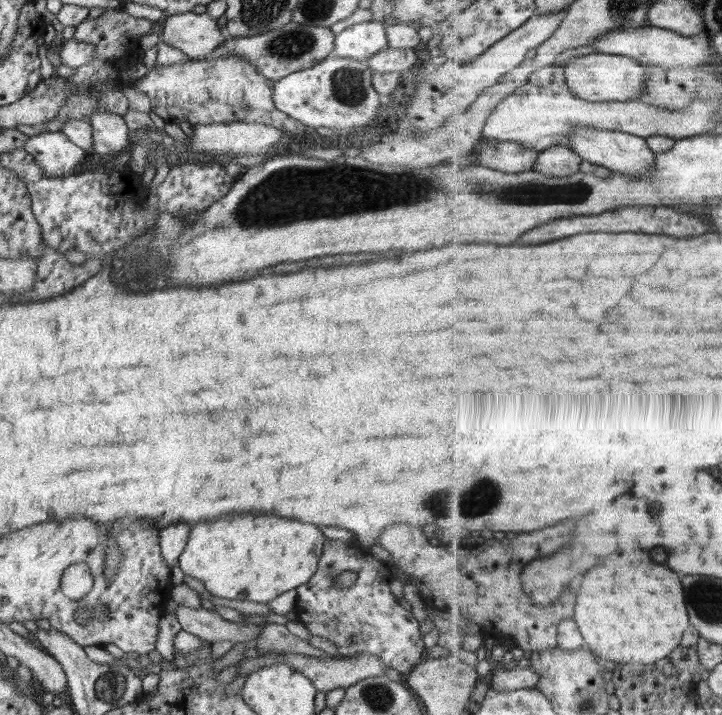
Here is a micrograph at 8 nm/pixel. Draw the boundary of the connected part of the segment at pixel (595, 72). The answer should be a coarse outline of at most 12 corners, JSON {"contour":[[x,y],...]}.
{"contour":[[591,53],[565,67],[574,94],[637,100],[647,67],[633,56]]}

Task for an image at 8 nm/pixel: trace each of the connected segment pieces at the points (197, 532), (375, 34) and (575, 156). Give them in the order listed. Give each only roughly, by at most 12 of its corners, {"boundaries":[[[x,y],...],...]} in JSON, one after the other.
{"boundaries":[[[282,516],[191,527],[182,572],[268,603],[306,584],[326,537]],[[371,20],[335,35],[332,54],[367,62],[387,46]],[[560,144],[542,151],[535,170],[552,177],[580,173],[585,158]]]}

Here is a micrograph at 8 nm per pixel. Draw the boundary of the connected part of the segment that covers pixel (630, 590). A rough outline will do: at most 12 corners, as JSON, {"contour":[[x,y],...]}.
{"contour":[[650,552],[588,572],[578,616],[604,658],[656,664],[692,626]]}

